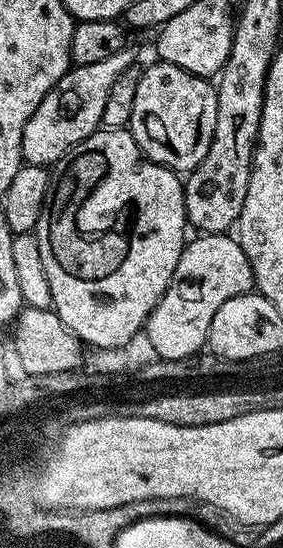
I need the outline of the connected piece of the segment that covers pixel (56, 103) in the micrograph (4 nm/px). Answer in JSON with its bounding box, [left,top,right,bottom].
[20,49,137,168]

